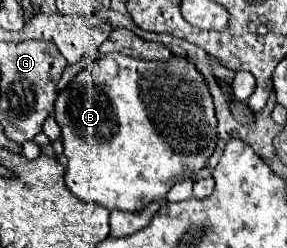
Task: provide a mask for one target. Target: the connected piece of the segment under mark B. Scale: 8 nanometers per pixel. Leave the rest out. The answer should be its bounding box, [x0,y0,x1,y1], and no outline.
[54,54,216,212]

